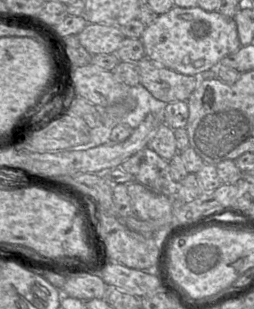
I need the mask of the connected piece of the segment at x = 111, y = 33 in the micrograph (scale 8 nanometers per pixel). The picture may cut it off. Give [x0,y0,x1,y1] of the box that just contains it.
[77,23,124,55]

